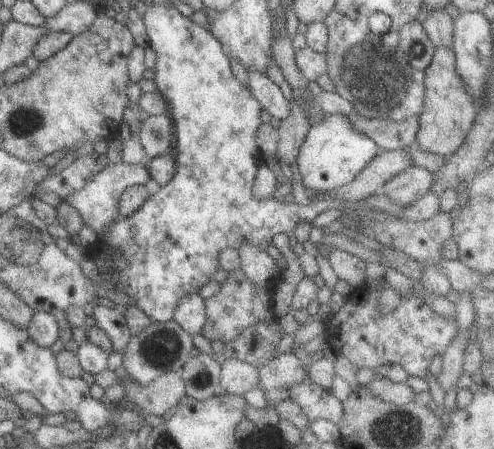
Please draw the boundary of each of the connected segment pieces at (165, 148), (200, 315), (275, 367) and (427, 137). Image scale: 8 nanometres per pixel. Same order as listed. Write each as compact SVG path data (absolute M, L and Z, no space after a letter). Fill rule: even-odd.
M146 116L139 125L138 138L139 144L145 152L145 159L171 152L173 133L168 116Z
M197 293L185 294L177 300L177 306L173 308L172 321L190 337L200 334L205 323L204 302Z
M292 351L266 361L257 373L256 388L263 392L269 406L288 398L287 390L307 377L302 362Z
M435 47L429 66L423 70L424 98L418 115L414 145L420 152L449 157L464 142L465 134L475 120L476 103L469 98L461 78L455 74L451 49Z

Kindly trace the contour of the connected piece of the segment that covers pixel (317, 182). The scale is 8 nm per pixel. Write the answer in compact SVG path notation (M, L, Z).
M325 113L325 118L313 122L309 126L305 139L298 149L295 165L299 170L301 182L307 190L328 192L339 186L348 184L359 170L363 170L367 162L379 154L381 150L365 134L356 132L347 120L347 116L339 113Z

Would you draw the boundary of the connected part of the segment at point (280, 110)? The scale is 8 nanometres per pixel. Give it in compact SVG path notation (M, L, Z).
M247 68L247 84L250 94L257 100L259 107L279 121L289 115L289 101L279 88L261 72Z

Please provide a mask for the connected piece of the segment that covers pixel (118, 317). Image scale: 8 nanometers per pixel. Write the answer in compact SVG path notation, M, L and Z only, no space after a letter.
M94 304L91 316L95 319L95 327L109 336L112 351L121 351L127 345L131 335L127 329L124 314L114 308Z

